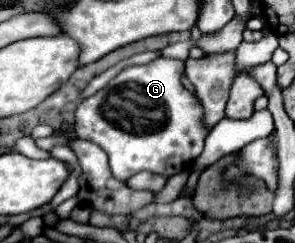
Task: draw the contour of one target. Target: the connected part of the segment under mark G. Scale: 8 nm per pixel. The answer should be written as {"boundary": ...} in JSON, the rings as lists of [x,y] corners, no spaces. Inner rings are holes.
{"boundary":[[[175,58],[127,66],[77,108],[75,134],[99,144],[107,152],[115,178],[127,180],[141,170],[173,176],[201,154],[207,136],[201,124],[203,108],[181,84],[183,70],[183,60]]]}

